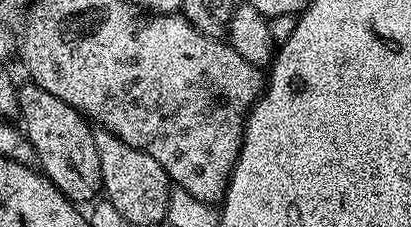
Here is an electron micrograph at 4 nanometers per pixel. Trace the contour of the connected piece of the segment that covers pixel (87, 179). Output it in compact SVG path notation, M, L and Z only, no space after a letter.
M33 84L19 85L17 121L34 150L34 158L41 173L64 195L69 202L90 204L102 194L100 156L96 152L96 140L91 123L72 104L44 92Z

